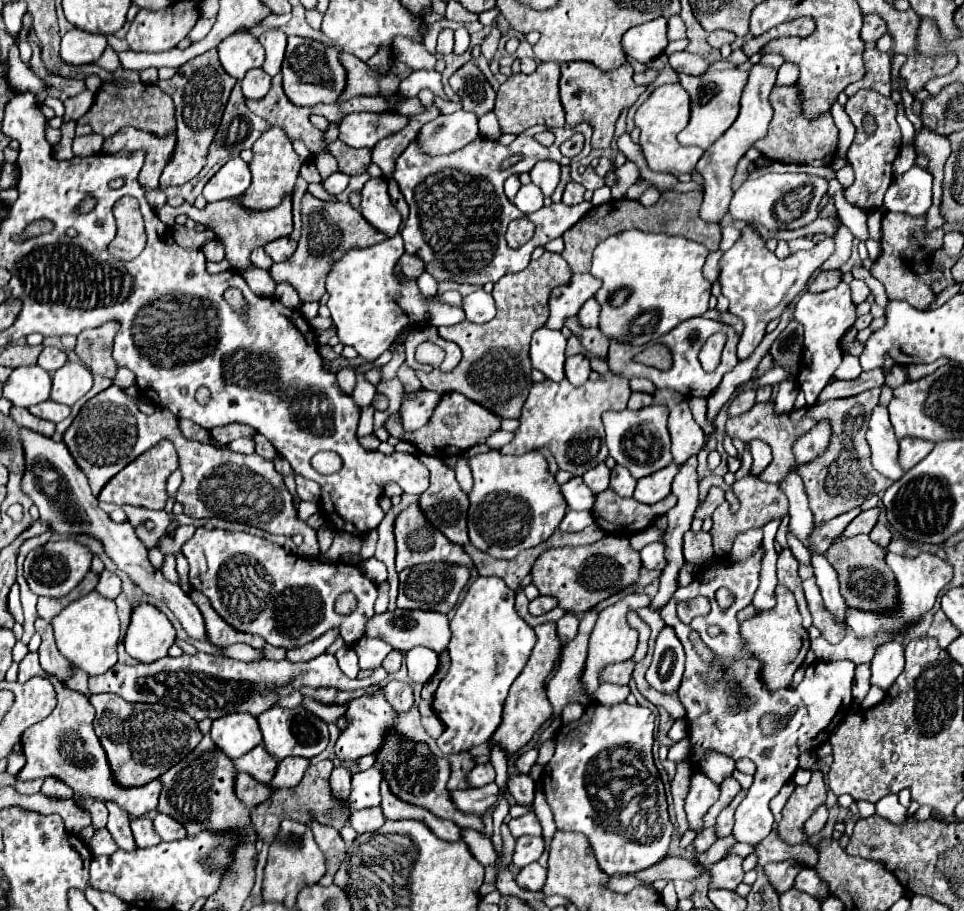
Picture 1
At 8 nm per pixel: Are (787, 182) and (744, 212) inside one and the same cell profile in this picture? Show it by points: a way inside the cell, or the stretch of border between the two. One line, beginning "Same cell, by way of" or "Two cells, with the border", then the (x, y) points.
Same cell, by way of (764, 195)

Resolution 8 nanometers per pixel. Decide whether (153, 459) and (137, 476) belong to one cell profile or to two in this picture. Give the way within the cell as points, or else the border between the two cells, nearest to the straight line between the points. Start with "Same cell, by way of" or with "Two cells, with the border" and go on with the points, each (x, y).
Same cell, by way of (148, 471)

